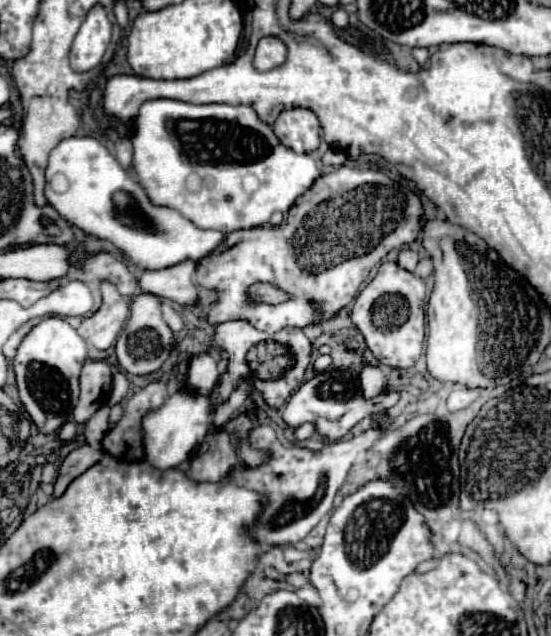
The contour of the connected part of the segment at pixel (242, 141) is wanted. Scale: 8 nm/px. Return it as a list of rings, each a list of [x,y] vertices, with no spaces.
[[[171,99],[147,101],[139,111],[139,117],[135,117],[135,135],[131,141],[133,169],[151,203],[179,211],[201,229],[217,229],[223,233],[269,223],[275,211],[289,211],[295,199],[321,175],[309,153],[297,155],[283,147],[271,127],[259,121],[255,111],[247,105],[191,105]]]

